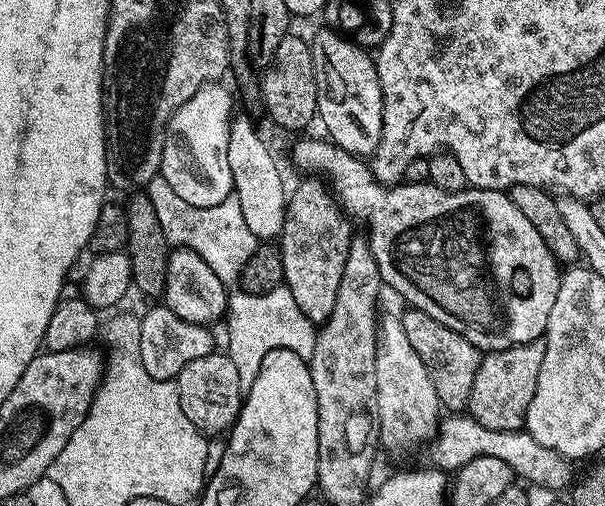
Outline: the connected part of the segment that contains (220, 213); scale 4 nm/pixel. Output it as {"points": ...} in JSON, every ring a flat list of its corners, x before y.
{"points":[[161,175,154,177,145,186,148,199,153,203,153,211,157,211,157,223,161,223,161,231,165,231,168,242,180,249,196,248,195,232,198,229,227,229,227,238,224,241,211,241,205,250,205,258,214,274,226,283,234,283,239,273,239,267,243,265,244,258,255,252,257,241,253,232,249,231,248,224,244,220,244,212,235,195,226,197,217,207,193,207,193,203,185,203,173,187]]}

